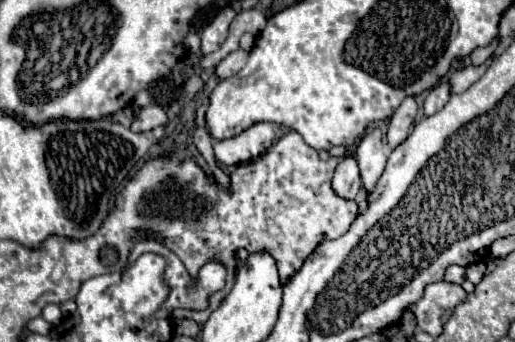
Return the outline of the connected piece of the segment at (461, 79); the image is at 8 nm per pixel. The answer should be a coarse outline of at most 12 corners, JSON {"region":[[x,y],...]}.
{"region":[[489,58],[483,66],[465,66],[447,74],[451,94],[465,92],[475,84],[485,68]]}

